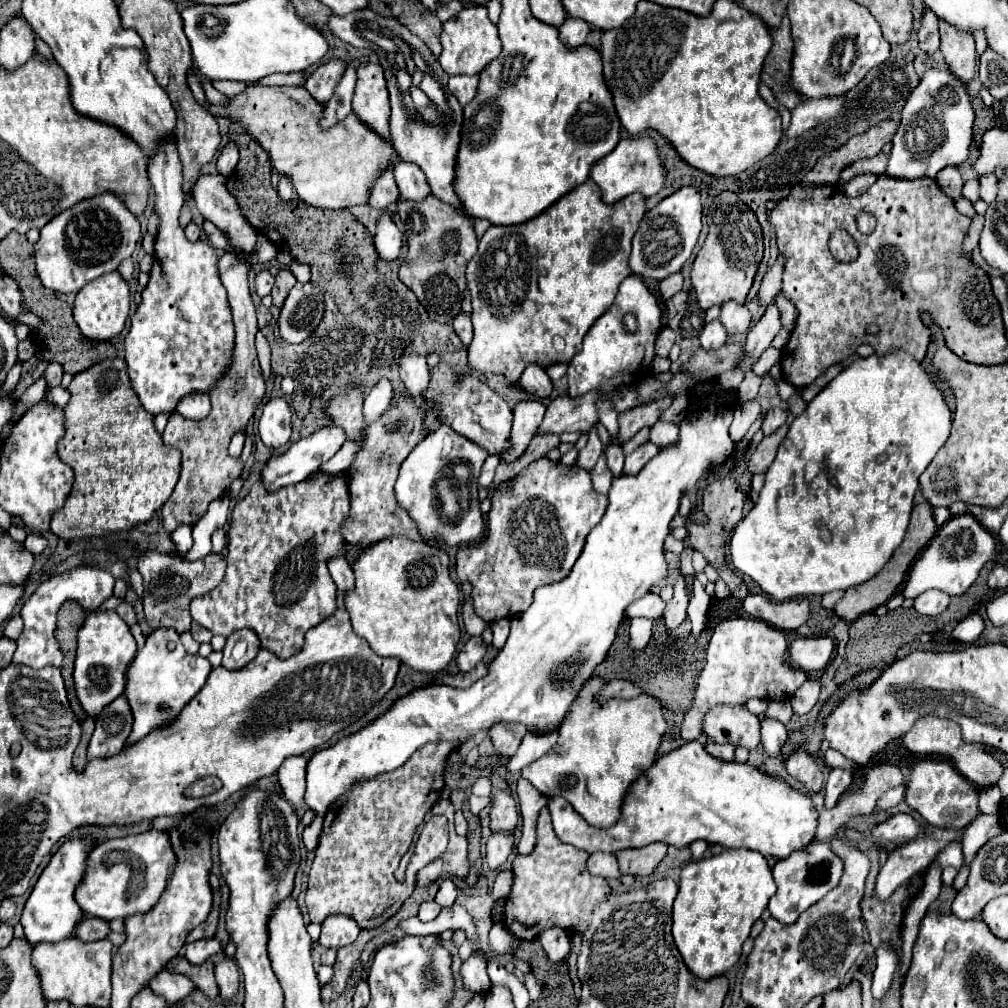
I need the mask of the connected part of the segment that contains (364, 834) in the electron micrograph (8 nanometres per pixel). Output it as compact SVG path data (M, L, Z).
M442 751L440 757L424 757L424 761L428 761L424 769L408 769L408 763L404 763L392 773L356 781L352 793L344 793L340 801L330 805L330 811L324 815L322 837L308 875L306 907L314 923L322 923L328 915L340 913L352 917L360 929L380 927L412 895L418 871L444 853L448 847L448 821L444 817L432 817L424 823L414 845L406 880L396 883L394 871L408 851L408 843L412 843L418 825L444 789Z

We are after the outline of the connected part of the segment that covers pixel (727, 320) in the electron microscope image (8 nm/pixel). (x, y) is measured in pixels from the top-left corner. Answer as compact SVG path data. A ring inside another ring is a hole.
M728 301L722 305L722 313L720 313L720 321L724 323L724 327L728 329L730 335L744 335L750 329L750 321L752 315L748 311L746 305L740 305L736 301Z

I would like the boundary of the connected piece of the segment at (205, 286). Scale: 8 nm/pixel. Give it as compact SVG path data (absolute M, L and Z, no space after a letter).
M166 141L158 147L148 165L150 183L154 189L154 213L158 215L158 235L154 241L154 265L150 271L150 281L142 291L142 301L132 317L130 331L124 339L126 345L126 365L128 377L134 393L138 395L142 407L150 415L174 413L178 403L192 393L210 393L210 389L220 381L220 377L232 365L234 351L234 323L226 299L226 289L218 277L218 255L208 245L208 241L192 243L184 237L184 231L178 223L178 215L184 203L182 193L182 163L178 149L172 141Z

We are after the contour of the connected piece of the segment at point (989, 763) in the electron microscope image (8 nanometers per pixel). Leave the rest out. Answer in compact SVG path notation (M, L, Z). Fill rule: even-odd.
M922 717L920 721L916 721L912 725L912 729L902 737L902 743L908 751L912 753L920 753L920 755L944 755L948 759L952 759L952 763L958 767L958 771L974 785L978 787L990 787L996 785L998 779L1004 773L1004 767L1000 765L1000 761L996 761L984 745L968 745L966 741L962 741L962 733L960 733L960 725L956 725L954 721L942 719L942 717Z

